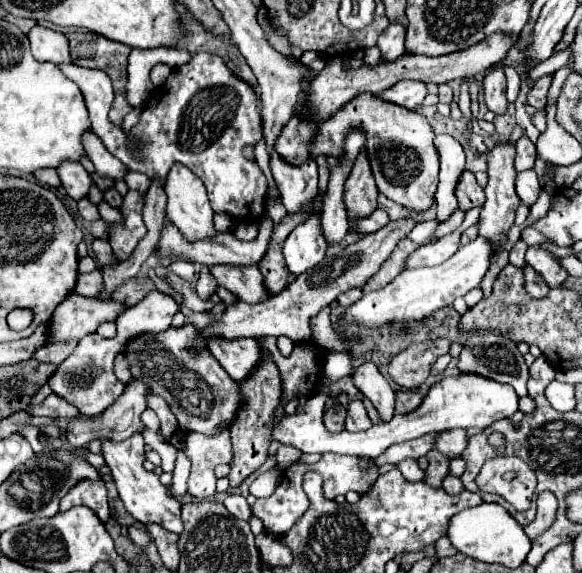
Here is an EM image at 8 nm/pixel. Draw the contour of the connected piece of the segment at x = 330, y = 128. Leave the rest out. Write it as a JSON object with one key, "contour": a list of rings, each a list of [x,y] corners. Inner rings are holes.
{"contour":[[[362,93],[318,127],[310,153],[314,157],[344,157],[344,141],[350,131],[362,131],[366,135],[368,161],[382,195],[414,211],[422,211],[432,205],[438,185],[438,151],[434,149],[434,131],[426,117],[400,105],[382,101],[372,93]]]}

